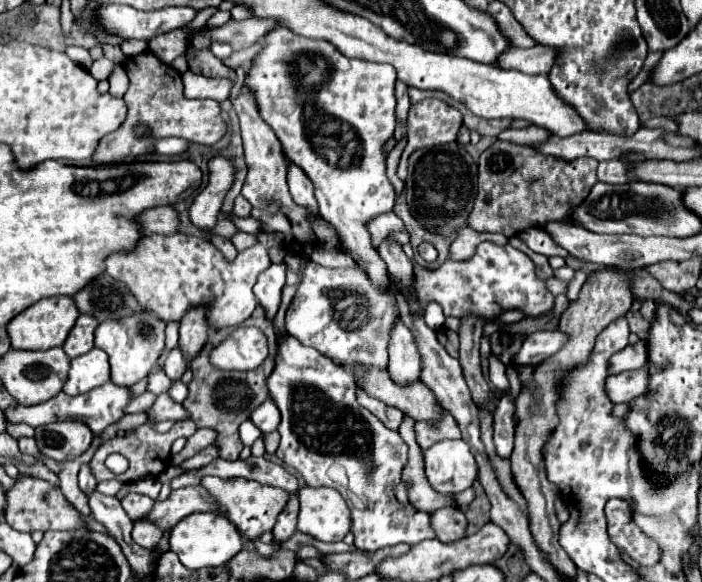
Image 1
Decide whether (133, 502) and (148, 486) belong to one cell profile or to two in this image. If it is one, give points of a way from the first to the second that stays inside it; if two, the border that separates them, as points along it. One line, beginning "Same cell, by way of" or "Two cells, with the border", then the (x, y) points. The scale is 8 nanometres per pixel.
Two cells, with the border (121, 500), (128, 493), (131, 492), (147, 495), (148, 497), (150, 497), (150, 499), (154, 500)

